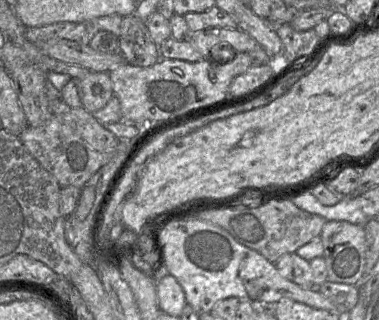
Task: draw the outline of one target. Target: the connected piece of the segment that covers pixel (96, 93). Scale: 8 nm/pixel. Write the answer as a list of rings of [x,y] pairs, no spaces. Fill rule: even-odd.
[[[90,71],[79,81],[83,92],[82,107],[89,113],[104,108],[113,96],[112,82],[108,72]]]

